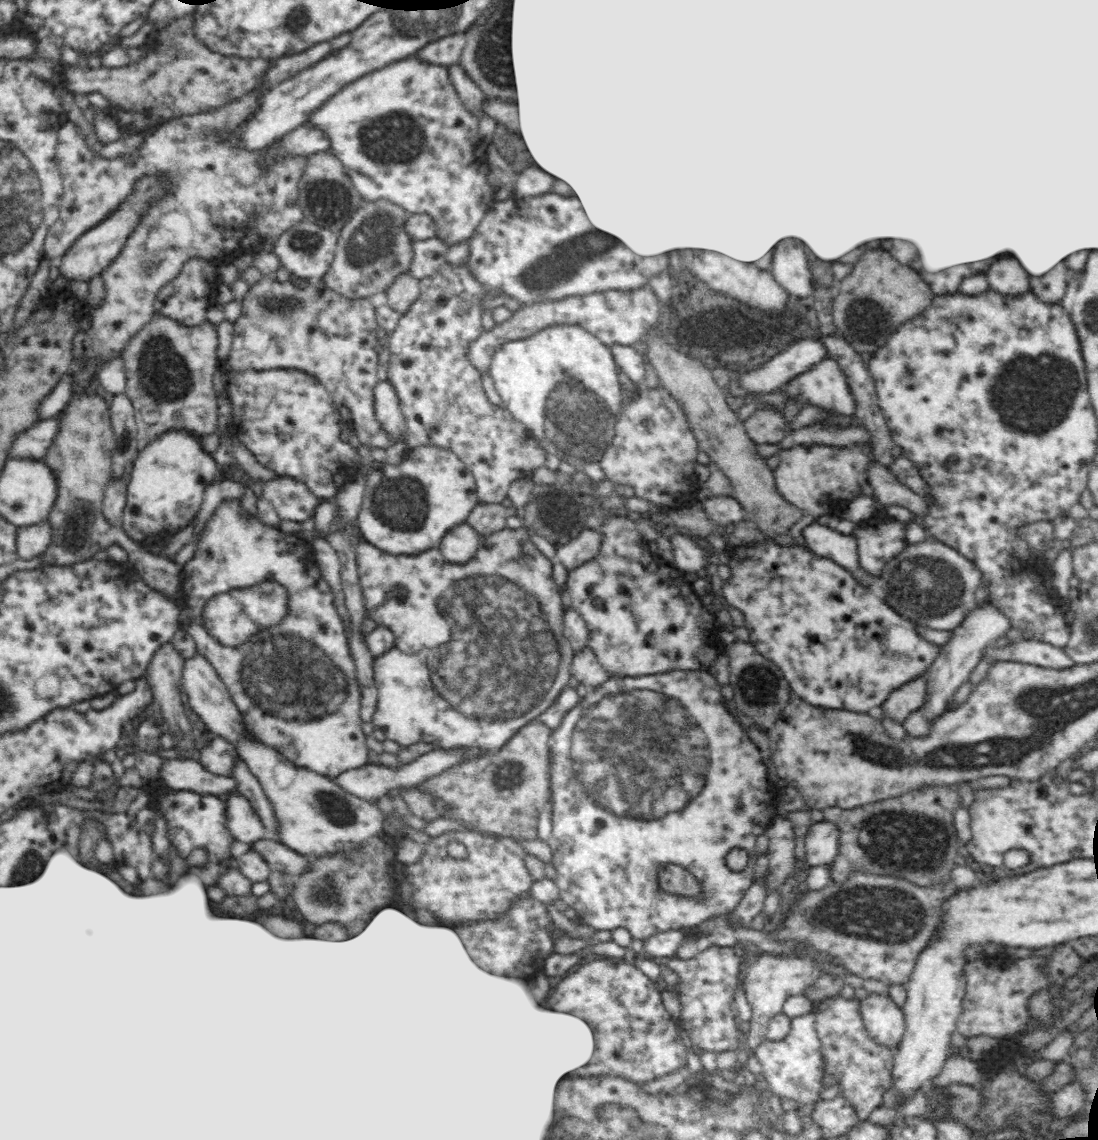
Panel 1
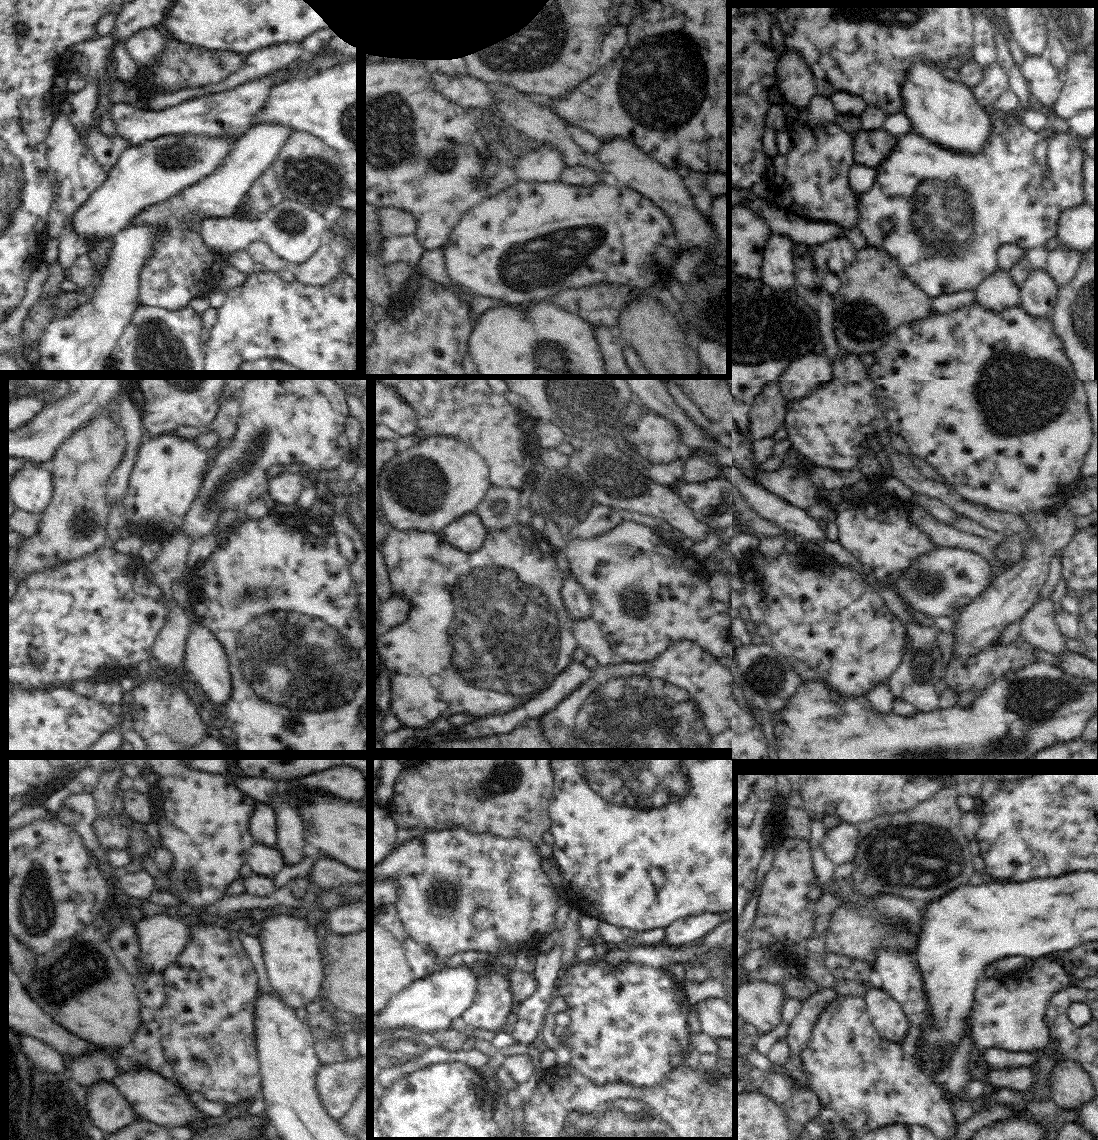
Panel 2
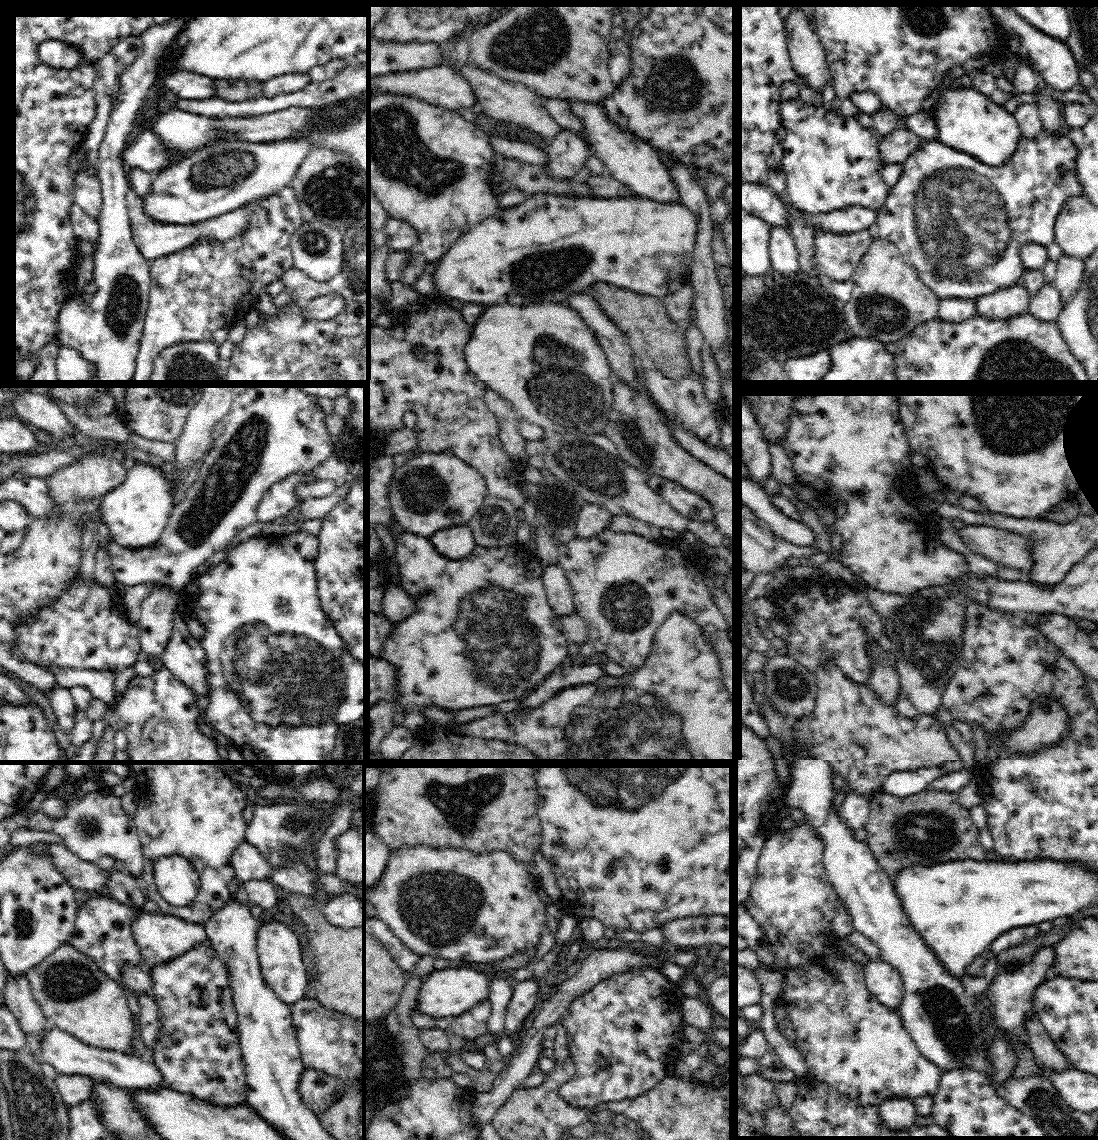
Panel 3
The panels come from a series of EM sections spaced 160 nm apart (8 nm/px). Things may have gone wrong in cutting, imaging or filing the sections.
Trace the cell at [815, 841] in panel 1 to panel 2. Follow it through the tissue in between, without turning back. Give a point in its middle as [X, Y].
[840, 843]

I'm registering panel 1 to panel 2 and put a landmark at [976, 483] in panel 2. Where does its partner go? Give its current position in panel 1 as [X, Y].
[977, 484]

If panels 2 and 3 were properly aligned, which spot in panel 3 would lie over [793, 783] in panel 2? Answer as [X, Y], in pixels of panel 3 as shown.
[794, 764]

